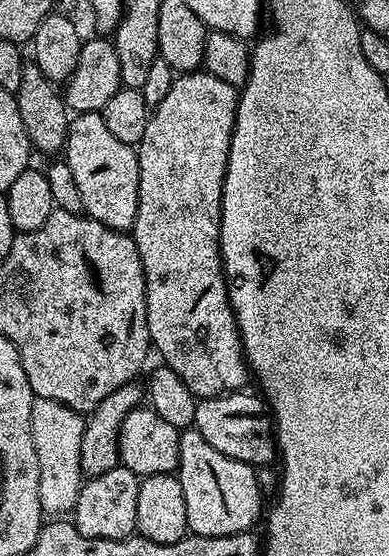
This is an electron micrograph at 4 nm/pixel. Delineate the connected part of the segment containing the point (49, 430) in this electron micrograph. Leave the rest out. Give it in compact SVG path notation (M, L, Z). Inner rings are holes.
M44 397L31 402L31 434L37 447L37 463L41 471L41 507L47 515L67 515L77 503L77 495L84 483L81 471L81 435L84 414L73 411ZM55 513L55 514L51 514Z

